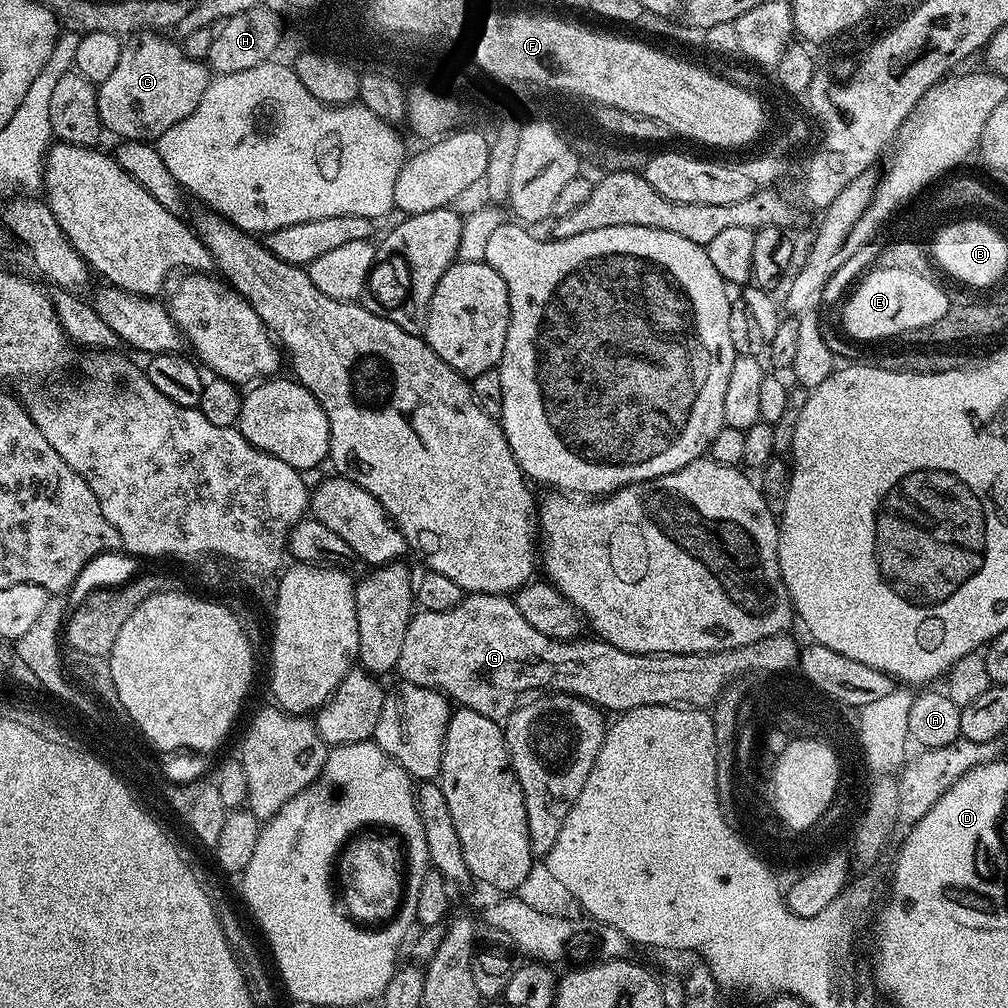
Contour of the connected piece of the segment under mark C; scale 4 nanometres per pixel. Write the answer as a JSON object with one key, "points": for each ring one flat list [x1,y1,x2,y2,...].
{"points":[[140,31,129,35,123,41,118,66,110,76,98,84,98,114,105,133,113,132,120,140,147,140,155,142,159,136,166,134,170,126,182,122,182,118,190,118,202,102,202,94,206,94,210,83,210,69,207,63,189,60,184,55,183,47,175,39,169,38,159,31]]}

